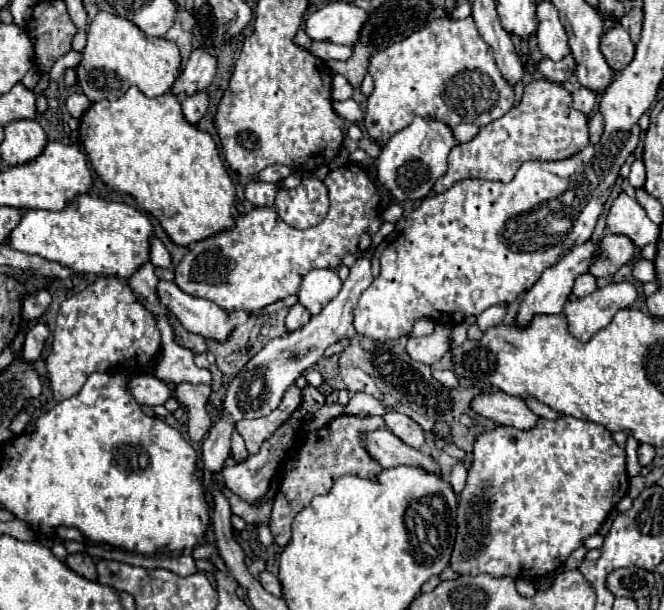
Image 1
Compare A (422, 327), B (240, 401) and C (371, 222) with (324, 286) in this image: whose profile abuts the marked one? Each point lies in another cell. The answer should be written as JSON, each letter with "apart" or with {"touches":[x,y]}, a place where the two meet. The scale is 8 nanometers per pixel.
{"A":"apart","B":{"touches":[329,301]},"C":{"touches":[312,270]}}

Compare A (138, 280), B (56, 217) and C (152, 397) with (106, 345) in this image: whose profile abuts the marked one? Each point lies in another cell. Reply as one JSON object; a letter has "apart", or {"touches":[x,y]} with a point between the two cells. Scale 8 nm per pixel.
{"A":{"touches":[138,300]},"B":{"touches":[110,276]},"C":{"touches":[141,374]}}

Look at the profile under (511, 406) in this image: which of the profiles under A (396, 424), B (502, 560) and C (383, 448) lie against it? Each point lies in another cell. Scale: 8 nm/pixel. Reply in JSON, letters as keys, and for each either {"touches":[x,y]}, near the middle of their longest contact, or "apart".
{"A":"apart","B":{"touches":[519,428]},"C":"apart"}

